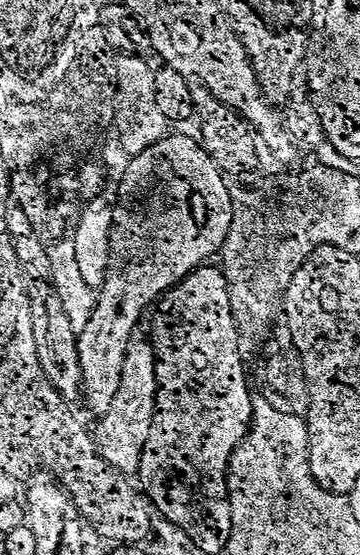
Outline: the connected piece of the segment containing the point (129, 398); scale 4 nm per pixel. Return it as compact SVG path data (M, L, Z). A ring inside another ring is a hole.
M138 338L124 354L124 374L120 374L120 390L108 414L100 418L98 428L98 453L111 468L127 478L137 477L140 462L144 458L144 446L148 446L148 434L152 434L154 414L158 411L158 379L156 378L156 354L149 339Z

